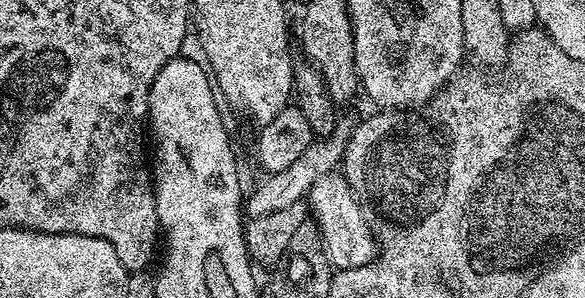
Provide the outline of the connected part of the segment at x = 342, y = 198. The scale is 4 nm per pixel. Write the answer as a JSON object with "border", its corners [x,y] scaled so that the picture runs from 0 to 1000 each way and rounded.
{"border":[[[571,574],[552,587],[538,628],[532,628],[525,664],[533,738],[549,768],[549,805],[556,812],[556,849],[571,906],[621,896],[639,872],[648,826],[636,765],[621,725],[617,681],[603,651],[603,631],[590,604],[588,577]]]}

